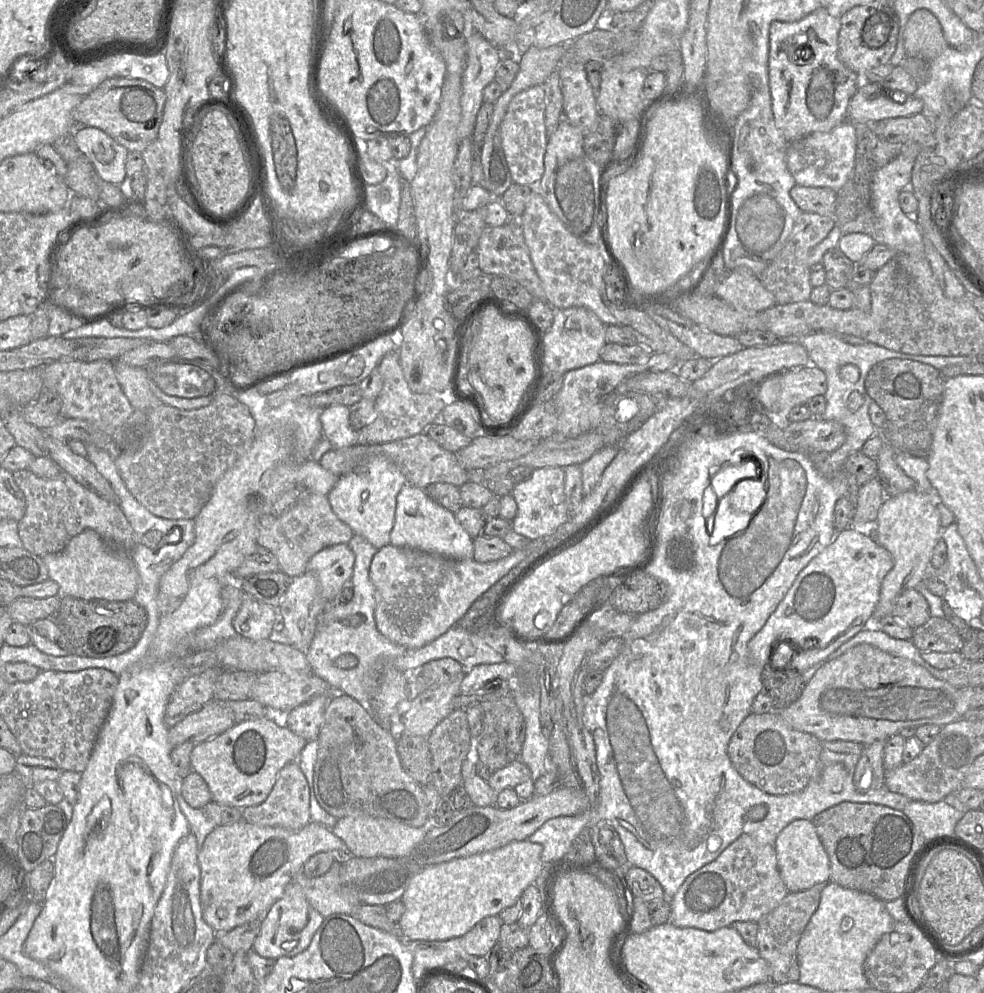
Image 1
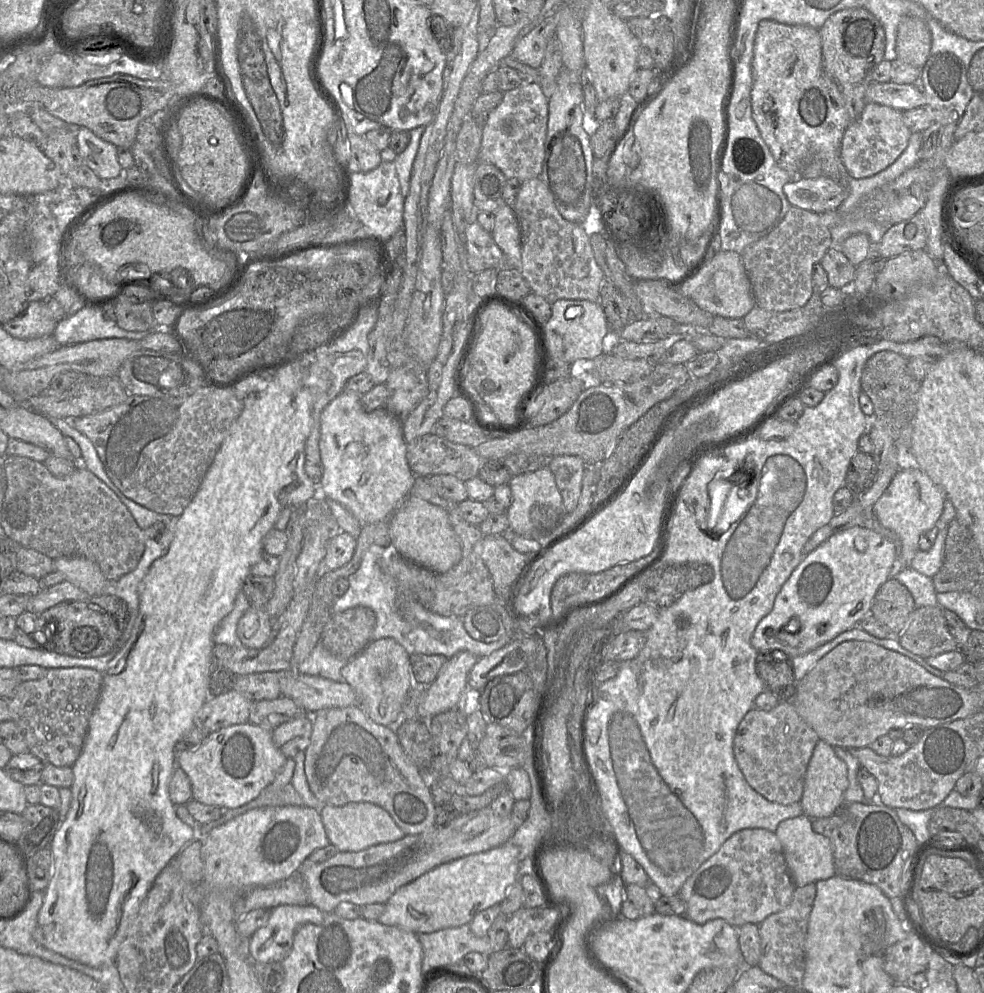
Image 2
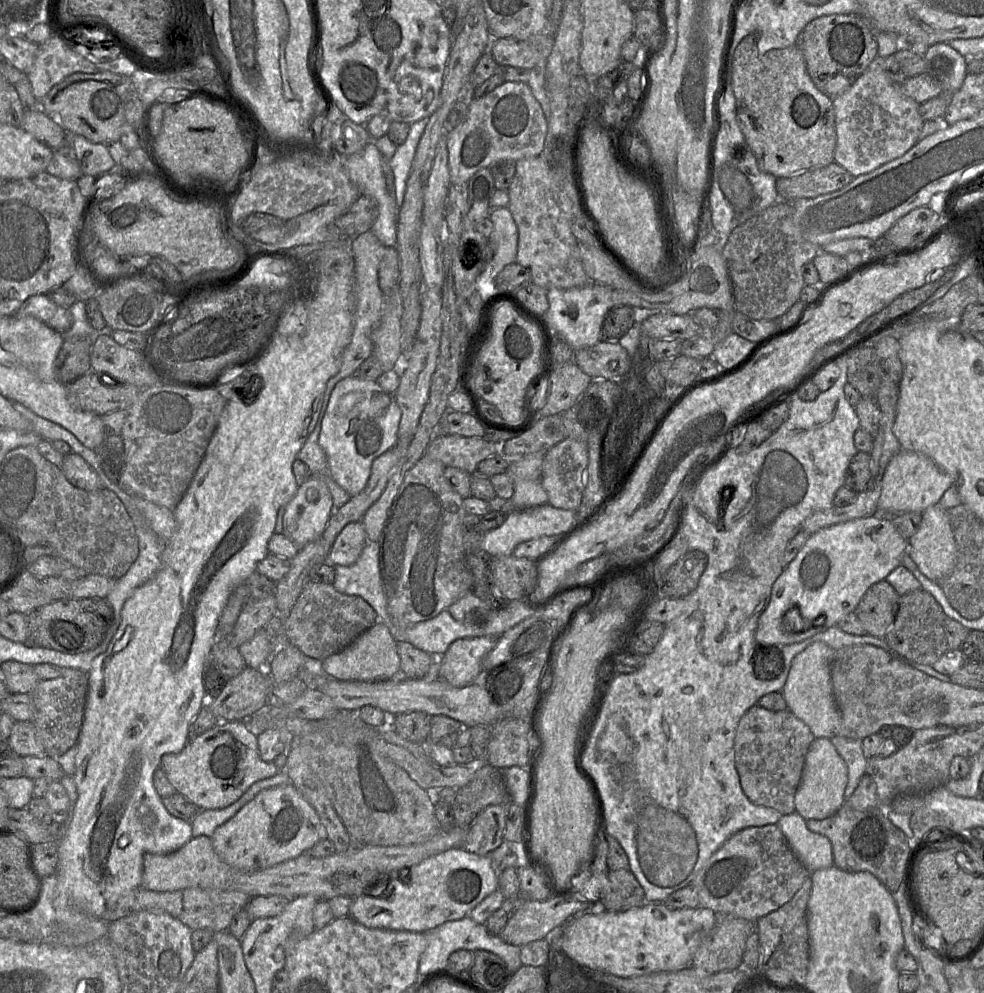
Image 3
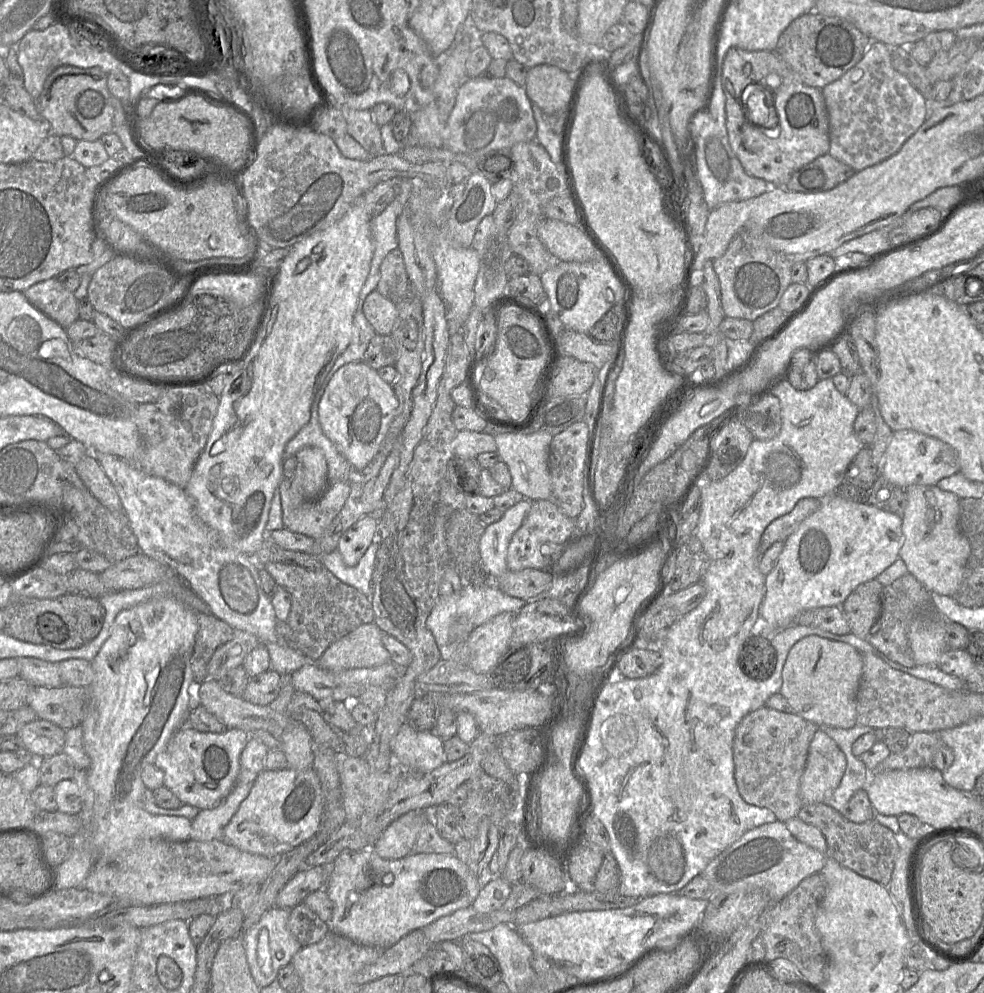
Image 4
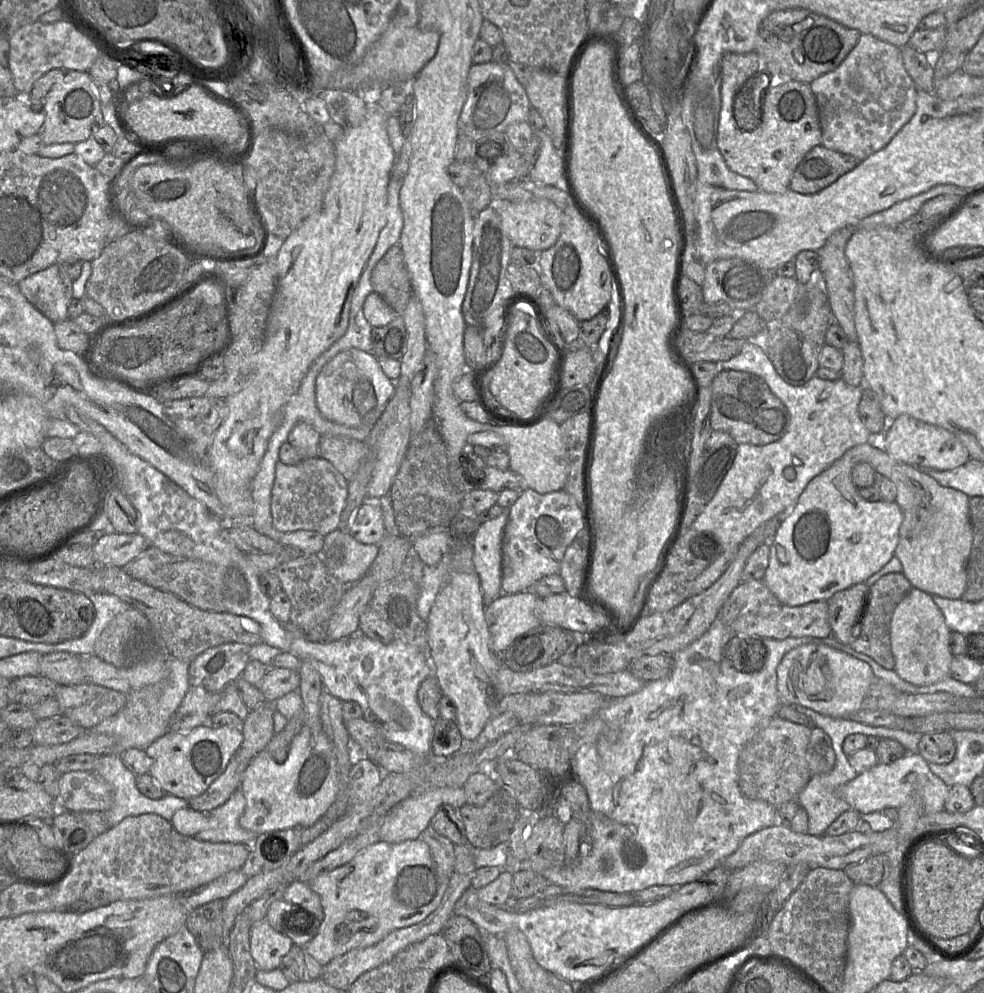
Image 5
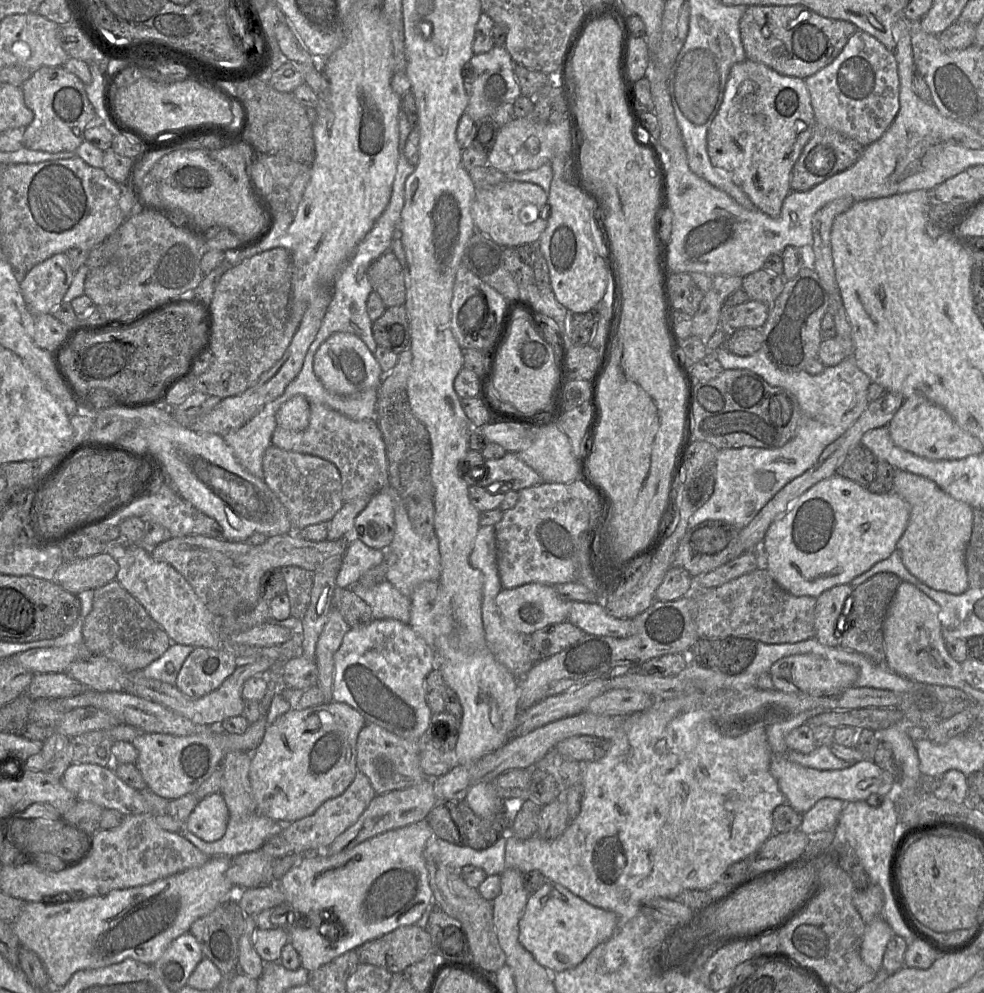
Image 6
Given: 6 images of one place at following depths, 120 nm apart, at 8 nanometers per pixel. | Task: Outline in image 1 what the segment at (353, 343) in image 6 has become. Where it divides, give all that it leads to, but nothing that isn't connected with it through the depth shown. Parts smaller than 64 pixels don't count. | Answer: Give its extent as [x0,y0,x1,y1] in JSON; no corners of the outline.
[320,405,406,550]

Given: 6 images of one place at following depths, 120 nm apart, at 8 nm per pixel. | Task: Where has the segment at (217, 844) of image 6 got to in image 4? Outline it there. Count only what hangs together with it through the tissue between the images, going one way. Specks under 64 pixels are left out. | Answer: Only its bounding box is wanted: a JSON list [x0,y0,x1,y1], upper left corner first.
[190,781,254,841]

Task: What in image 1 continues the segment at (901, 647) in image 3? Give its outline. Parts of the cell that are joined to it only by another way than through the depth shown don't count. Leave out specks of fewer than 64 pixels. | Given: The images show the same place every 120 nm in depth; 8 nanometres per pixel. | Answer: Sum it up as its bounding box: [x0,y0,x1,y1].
[911,616,962,652]

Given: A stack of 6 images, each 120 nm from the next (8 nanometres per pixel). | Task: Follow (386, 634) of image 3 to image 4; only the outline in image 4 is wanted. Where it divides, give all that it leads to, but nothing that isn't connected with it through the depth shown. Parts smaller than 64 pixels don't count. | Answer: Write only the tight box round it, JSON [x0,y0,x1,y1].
[317,623,391,672]

